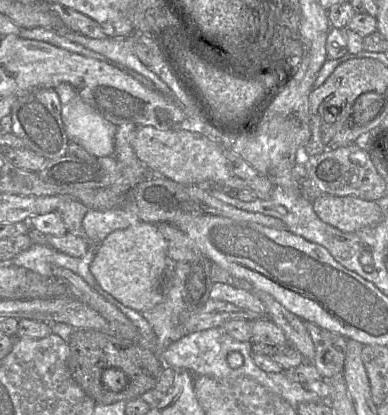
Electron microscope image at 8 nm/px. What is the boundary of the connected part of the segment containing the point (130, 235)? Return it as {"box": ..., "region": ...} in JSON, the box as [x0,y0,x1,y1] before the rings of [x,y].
{"box":[90,221,168,312],"region":[[[140,221],[109,234],[96,247],[90,272],[100,287],[124,306],[143,312],[162,300],[162,281],[167,267],[168,241],[157,224]]]}

